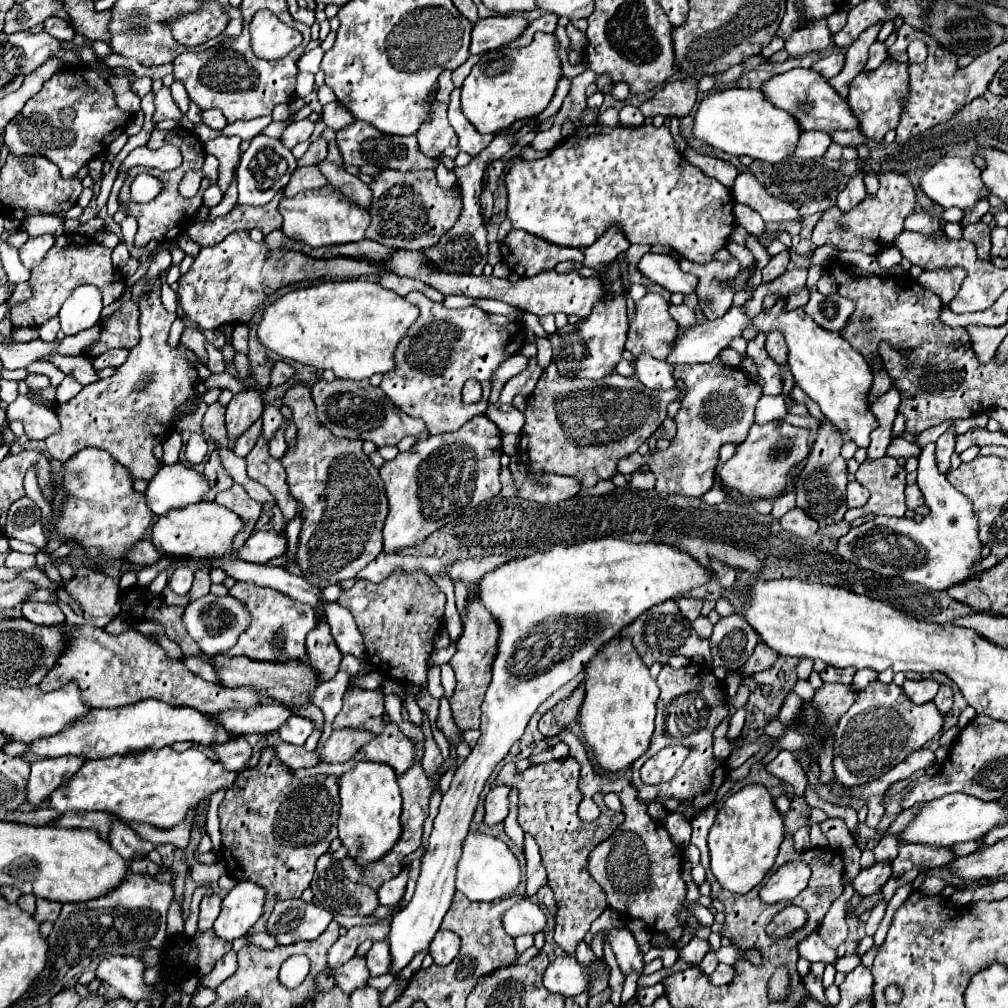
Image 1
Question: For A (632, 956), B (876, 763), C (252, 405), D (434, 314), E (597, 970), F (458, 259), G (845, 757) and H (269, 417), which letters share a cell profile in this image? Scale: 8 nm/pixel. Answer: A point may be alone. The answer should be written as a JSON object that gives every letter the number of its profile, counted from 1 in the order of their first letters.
{"A":1,"B":2,"C":3,"D":4,"E":5,"F":6,"G":2,"H":7}

